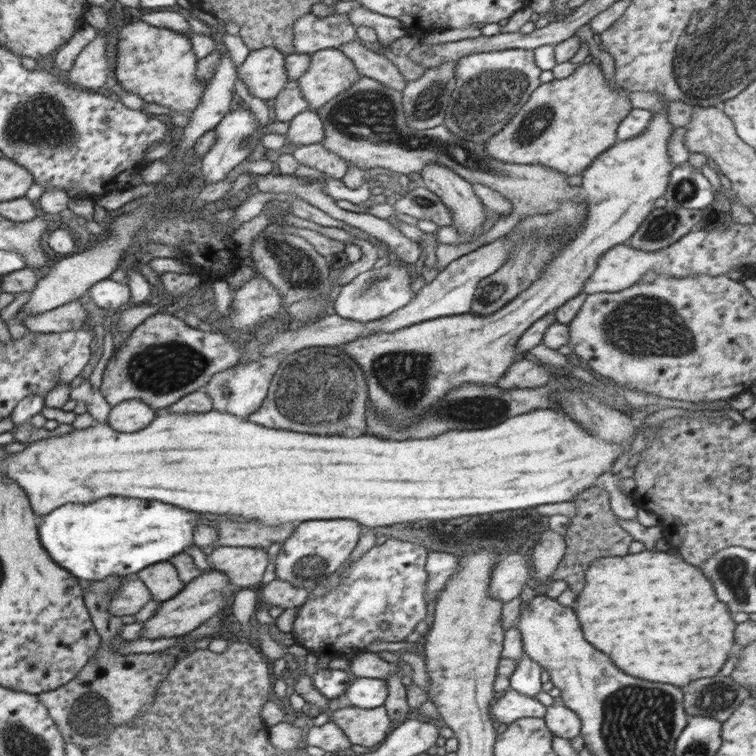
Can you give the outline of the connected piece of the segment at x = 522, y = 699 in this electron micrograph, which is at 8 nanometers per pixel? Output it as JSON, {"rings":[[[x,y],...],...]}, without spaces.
{"rings":[[[508,689],[491,707],[498,722],[506,725],[524,718],[543,718],[547,709],[535,696],[522,695],[514,689]]]}

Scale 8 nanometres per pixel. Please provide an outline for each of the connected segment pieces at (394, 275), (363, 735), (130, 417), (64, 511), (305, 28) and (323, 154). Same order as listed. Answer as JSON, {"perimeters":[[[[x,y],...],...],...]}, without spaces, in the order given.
{"perimeters":[[[[401,263],[370,269],[337,289],[331,312],[342,318],[362,323],[384,318],[395,310],[405,307],[416,296],[411,288],[413,280],[409,269]]],[[[384,706],[378,708],[342,707],[329,712],[333,724],[340,727],[351,744],[376,746],[392,728],[391,717]]],[[[130,399],[111,408],[106,424],[118,432],[136,432],[150,425],[157,415],[156,409],[146,402]]],[[[104,496],[90,504],[64,504],[42,516],[40,522],[40,536],[44,536],[44,548],[52,552],[52,560],[60,564],[60,568],[68,568],[72,576],[82,582],[96,582],[108,576],[128,577],[134,576],[156,562],[167,561],[185,552],[188,545],[194,543],[194,531],[198,525],[206,524],[211,518],[204,516],[200,520],[198,514],[172,504],[138,500],[138,498],[122,498],[122,496]]],[[[310,12],[293,25],[294,53],[312,54],[325,48],[340,48],[342,43],[357,40],[357,30],[349,24],[347,14],[318,18]]],[[[314,143],[309,145],[299,145],[298,148],[292,153],[292,156],[304,166],[318,169],[324,173],[328,172],[330,178],[341,182],[348,164],[346,160],[342,160],[340,156],[329,152],[327,148],[322,146],[322,143]]]]}

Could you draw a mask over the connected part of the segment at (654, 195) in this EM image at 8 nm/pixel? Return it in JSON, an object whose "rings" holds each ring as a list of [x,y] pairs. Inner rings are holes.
{"rings":[[[654,112],[652,121],[646,130],[632,138],[632,140],[617,141],[612,148],[597,156],[584,171],[582,171],[582,184],[586,190],[586,219],[580,231],[569,241],[569,244],[556,253],[554,259],[546,263],[542,275],[520,292],[515,299],[510,300],[504,307],[498,309],[490,316],[478,316],[478,314],[464,313],[441,316],[438,318],[420,321],[407,327],[386,331],[382,333],[370,333],[370,335],[356,337],[352,342],[342,343],[342,352],[346,352],[358,366],[368,384],[368,396],[376,404],[380,412],[394,418],[396,422],[410,423],[420,417],[420,413],[434,407],[448,391],[456,389],[462,383],[478,383],[479,385],[494,385],[498,379],[508,371],[508,367],[518,360],[520,354],[516,352],[516,344],[522,333],[542,316],[562,306],[570,299],[578,296],[584,288],[588,277],[598,267],[600,255],[608,249],[627,242],[644,219],[654,209],[654,202],[665,196],[669,176],[674,167],[668,154],[668,142],[671,139],[675,127],[670,124],[666,112]]]}

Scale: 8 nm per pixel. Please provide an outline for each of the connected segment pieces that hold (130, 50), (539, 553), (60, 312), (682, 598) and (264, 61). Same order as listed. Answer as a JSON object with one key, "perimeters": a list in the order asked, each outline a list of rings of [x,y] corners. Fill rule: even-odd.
{"perimeters":[[[[137,21],[120,30],[116,56],[117,90],[136,94],[148,104],[170,107],[170,114],[180,112],[187,115],[197,108],[209,82],[196,80],[198,58],[190,37],[146,22]]],[[[550,529],[540,534],[538,542],[532,549],[532,569],[538,581],[548,582],[557,570],[558,564],[565,554],[564,536]]],[[[72,301],[42,314],[24,318],[23,326],[34,333],[62,333],[66,330],[80,330],[88,318],[88,313],[80,301]]],[[[644,549],[636,554],[601,557],[585,573],[585,584],[576,600],[576,616],[586,640],[610,656],[626,674],[648,682],[686,686],[698,678],[712,678],[736,647],[734,624],[724,602],[718,602],[712,584],[702,572],[666,551]]],[[[274,47],[256,49],[248,54],[237,73],[252,96],[270,103],[280,94],[288,82],[285,57]]]]}

